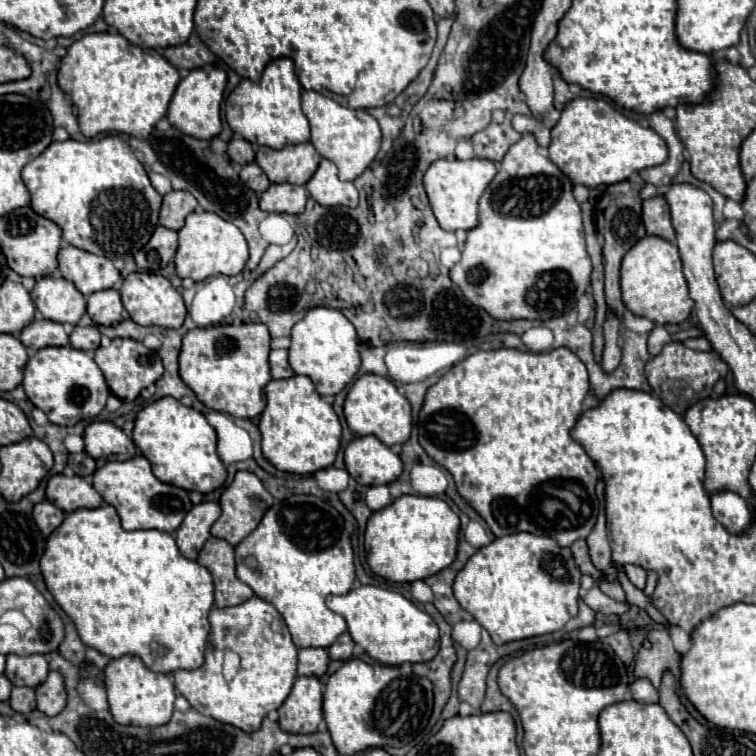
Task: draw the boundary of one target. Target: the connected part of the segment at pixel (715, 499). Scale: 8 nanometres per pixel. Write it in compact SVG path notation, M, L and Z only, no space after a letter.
M731 490L711 492L711 508L713 508L713 516L729 532L743 532L749 526L751 520L749 506L739 494Z

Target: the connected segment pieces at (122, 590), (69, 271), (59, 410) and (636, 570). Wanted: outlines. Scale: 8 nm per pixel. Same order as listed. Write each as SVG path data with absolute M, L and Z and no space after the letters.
M109 504L93 510L75 510L67 514L63 524L47 538L41 570L49 592L75 622L85 646L95 648L109 658L135 654L147 668L163 674L203 666L203 652L211 630L207 616L215 600L213 576L205 566L185 558L170 533L159 530L127 532L121 528L117 510Z
M75 246L59 250L59 270L63 278L71 280L85 296L113 288L121 280L121 274L109 258L95 256Z
M49 346L37 350L37 354L31 356L25 366L23 388L29 402L41 408L49 422L57 426L75 426L77 422L97 418L109 398L109 388L95 360L87 352L75 350L73 346Z
M625 564L625 566L621 566L621 570L623 570L625 576L631 580L631 584L635 584L637 588L643 588L643 586L645 586L645 576L647 576L647 572L643 572L643 568Z

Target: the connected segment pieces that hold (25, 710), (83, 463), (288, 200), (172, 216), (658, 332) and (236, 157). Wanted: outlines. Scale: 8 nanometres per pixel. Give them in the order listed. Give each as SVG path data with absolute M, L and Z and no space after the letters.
M15 686L11 690L11 698L9 698L9 704L13 710L21 712L21 714L29 714L31 710L37 708L37 702L35 702L35 690L33 688L19 688Z
M81 452L81 454L69 454L69 466L73 468L73 472L77 476L91 476L97 470L95 460L89 454L85 454L85 452Z
M271 184L259 198L261 210L281 214L301 214L305 210L305 202L305 188L295 184Z
M173 190L163 196L163 206L159 214L159 224L171 230L179 230L185 224L185 216L197 210L197 200L191 192Z
M655 326L653 332L649 334L649 354L651 354L651 356L659 354L661 348L663 348L667 342L671 342L669 332L667 332L663 326Z
M233 138L229 142L229 150L227 150L231 162L239 164L239 166L245 166L245 164L251 164L255 162L255 152L253 152L253 146L243 140L243 138Z

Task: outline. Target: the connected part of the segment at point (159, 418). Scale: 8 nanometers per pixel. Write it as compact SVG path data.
M167 396L147 404L135 418L133 442L151 462L153 474L159 480L165 480L165 484L173 484L185 490L197 490L201 494L213 492L225 484L227 470L217 456L215 430L201 412L183 406L179 400Z

